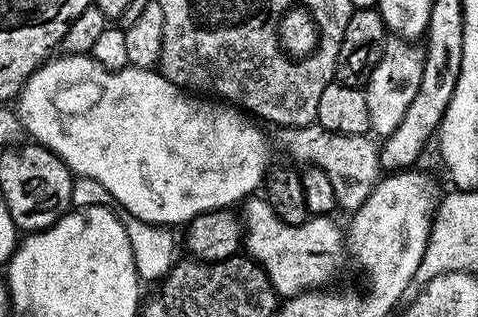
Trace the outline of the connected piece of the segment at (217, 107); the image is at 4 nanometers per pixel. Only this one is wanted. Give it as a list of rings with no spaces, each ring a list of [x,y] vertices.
[[[63,55],[51,58],[49,61],[36,68],[28,77],[28,81],[23,83],[22,90],[16,96],[16,114],[22,122],[23,132],[39,147],[46,147],[47,150],[58,155],[66,163],[75,176],[90,179],[94,183],[99,183],[106,190],[107,196],[111,200],[115,199],[127,212],[127,216],[139,219],[145,223],[157,223],[159,225],[185,225],[191,219],[195,219],[200,213],[205,211],[220,211],[233,208],[241,204],[247,197],[253,196],[254,191],[263,186],[264,176],[271,162],[270,151],[266,148],[266,143],[262,140],[262,131],[257,122],[247,112],[225,102],[211,101],[206,97],[199,97],[172,81],[165,79],[157,70],[145,67],[125,67],[119,71],[109,71],[104,69],[89,55]]]

